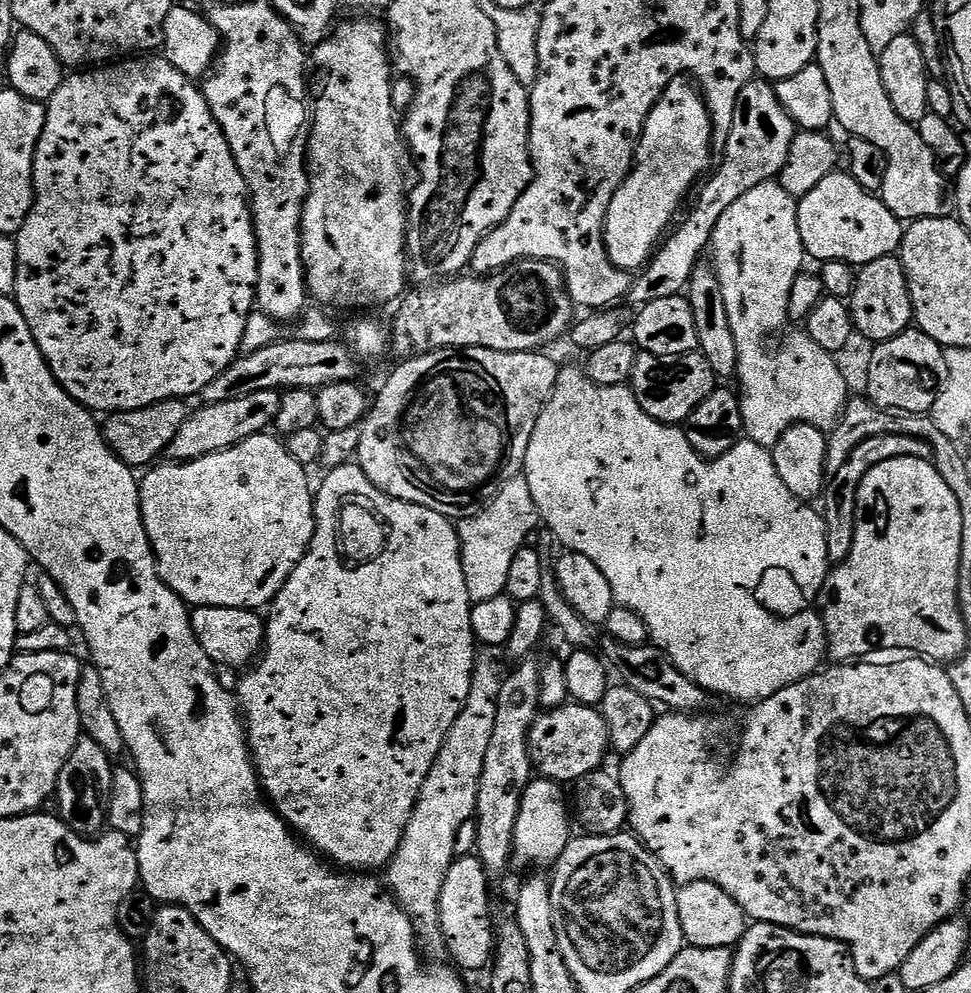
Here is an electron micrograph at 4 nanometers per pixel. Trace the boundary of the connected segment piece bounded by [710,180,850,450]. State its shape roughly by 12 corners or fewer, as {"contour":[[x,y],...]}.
{"contour":[[742,194],[710,260],[738,346],[744,436],[835,428],[837,357],[803,331],[776,349],[805,267],[797,197]]}

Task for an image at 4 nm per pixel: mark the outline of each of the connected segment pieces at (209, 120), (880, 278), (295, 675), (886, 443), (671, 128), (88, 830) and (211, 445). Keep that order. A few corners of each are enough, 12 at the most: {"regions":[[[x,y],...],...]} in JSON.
{"regions":[[[163,55],[46,104],[14,299],[96,414],[199,397],[258,254]],[[899,255],[857,271],[852,322],[871,342],[913,323]],[[355,462],[234,695],[269,805],[383,869],[470,694],[457,525]],[[893,434],[854,447],[822,493],[829,563],[854,546],[862,478],[890,458],[932,460],[927,441]],[[687,75],[650,110],[604,245],[635,273],[709,171],[712,115]],[[89,738],[62,766],[54,804],[79,836],[105,831],[114,764]],[[281,393],[200,406],[167,459],[197,460],[267,433]]]}

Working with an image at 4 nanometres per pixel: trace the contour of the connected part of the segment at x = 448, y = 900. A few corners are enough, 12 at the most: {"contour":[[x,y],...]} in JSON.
{"contour":[[471,855],[440,899],[451,963],[465,973],[494,956],[488,873]]}

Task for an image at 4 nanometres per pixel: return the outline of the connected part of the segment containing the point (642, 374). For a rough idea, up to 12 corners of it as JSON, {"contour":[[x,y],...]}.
{"contour":[[699,350],[636,353],[630,387],[658,422],[683,425],[718,378]]}

